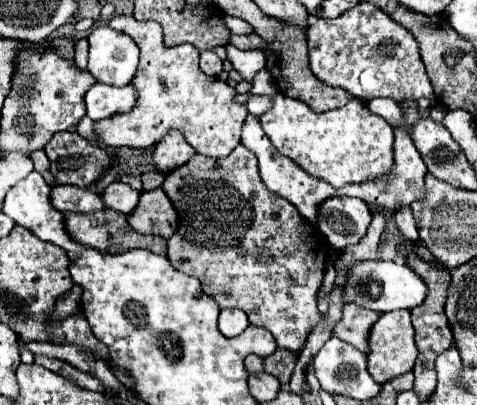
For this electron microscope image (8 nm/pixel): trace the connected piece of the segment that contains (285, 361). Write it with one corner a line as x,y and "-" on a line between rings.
277,349
273,355
265,357
265,371
277,377
285,385
291,379
295,361
297,361
297,353
291,353
287,349

